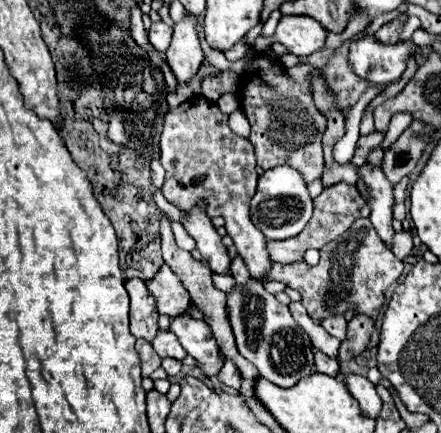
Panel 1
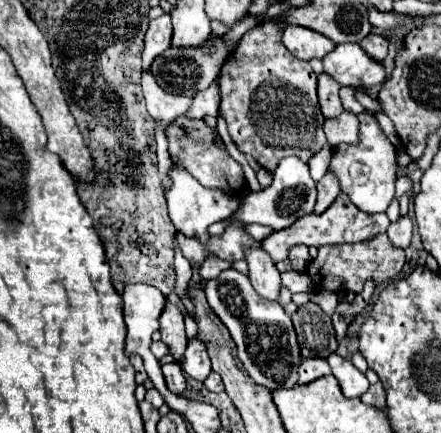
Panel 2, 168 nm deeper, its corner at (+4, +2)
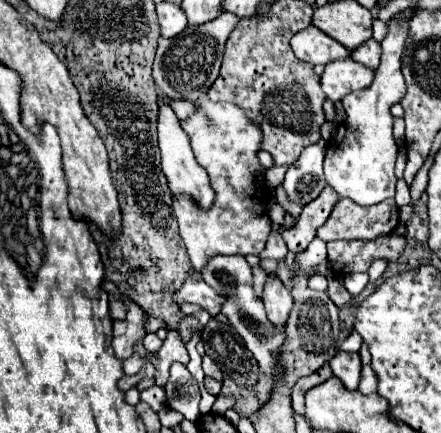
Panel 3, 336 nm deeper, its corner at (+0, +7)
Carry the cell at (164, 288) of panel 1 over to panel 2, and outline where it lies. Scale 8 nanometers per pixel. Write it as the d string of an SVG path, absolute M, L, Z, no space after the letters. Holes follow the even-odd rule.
M166 303L166 309L160 317L160 333L162 341L168 345L170 355L176 363L182 361L184 349L186 349L186 335L184 335L184 317L178 307L172 303Z

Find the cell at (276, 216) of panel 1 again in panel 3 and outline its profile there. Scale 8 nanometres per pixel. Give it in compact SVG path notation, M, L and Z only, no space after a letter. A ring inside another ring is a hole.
M320 140L300 154L300 158L290 164L284 176L284 190L296 206L306 206L310 200L318 198L322 188L326 186L322 174L322 160L326 152L326 142Z

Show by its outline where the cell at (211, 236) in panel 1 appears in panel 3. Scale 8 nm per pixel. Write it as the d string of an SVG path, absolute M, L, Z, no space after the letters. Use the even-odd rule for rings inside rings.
M158 102L160 104L160 116L158 116L158 142L160 142L160 156L162 156L162 172L168 180L168 188L174 196L180 196L180 194L186 194L192 198L192 202L198 204L198 208L202 210L208 210L216 198L216 192L212 190L210 186L210 180L208 180L208 172L204 168L200 168L200 164L196 162L196 156L190 148L190 142L188 142L188 136L186 132L180 128L178 124L178 118L174 114L174 110L164 104L164 102Z

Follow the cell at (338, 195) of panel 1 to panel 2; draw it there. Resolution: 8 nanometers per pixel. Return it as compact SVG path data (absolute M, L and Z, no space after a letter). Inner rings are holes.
M340 193L336 197L336 201L322 213L322 215L306 215L297 219L282 231L274 231L270 237L266 237L262 241L262 249L272 257L274 263L278 261L286 261L288 259L288 249L296 243L304 243L308 247L322 247L322 245L342 245L342 243L360 243L360 241L368 241L374 239L380 233L386 233L390 221L386 217L386 213L378 213L378 215L368 215L364 211L360 211L344 193Z

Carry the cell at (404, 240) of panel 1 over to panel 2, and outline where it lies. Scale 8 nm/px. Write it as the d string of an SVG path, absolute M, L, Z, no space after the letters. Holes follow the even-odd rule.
M404 215L404 217L400 217L398 221L390 223L390 227L388 227L386 233L388 233L390 241L392 241L396 247L406 249L406 247L410 245L410 237L412 237L412 221L408 219L408 215Z

